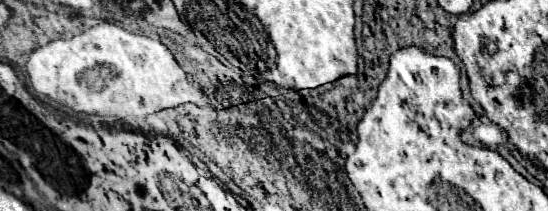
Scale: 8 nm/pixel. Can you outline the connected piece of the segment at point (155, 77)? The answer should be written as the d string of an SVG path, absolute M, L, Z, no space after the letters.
M101 22L69 40L55 40L37 48L29 56L27 74L37 94L45 94L51 100L69 106L77 112L111 116L117 120L123 120L127 116L147 116L163 108L175 108L187 102L199 108L211 106L209 96L201 90L201 86L193 80L193 76L187 74L177 64L171 50L161 40L153 40L143 34L133 34L111 22Z

